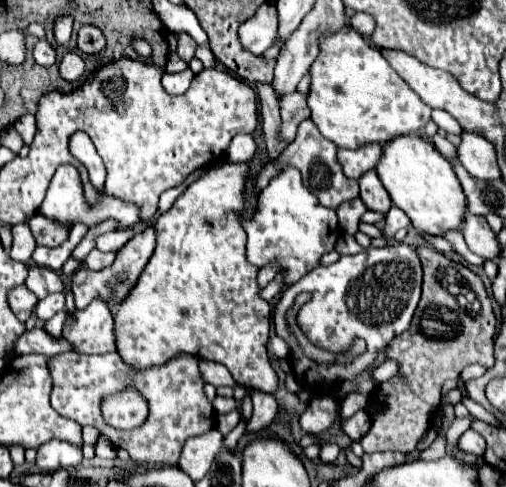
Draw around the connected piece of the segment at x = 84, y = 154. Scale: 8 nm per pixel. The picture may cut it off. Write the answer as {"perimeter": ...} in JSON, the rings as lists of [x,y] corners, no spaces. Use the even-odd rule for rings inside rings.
{"perimeter":[[[75,131],[71,137],[69,137],[69,151],[73,157],[77,157],[89,173],[95,173],[93,177],[93,187],[97,193],[103,191],[103,181],[105,181],[105,165],[101,161],[101,157],[97,155],[91,139],[83,133],[83,131]]]}

